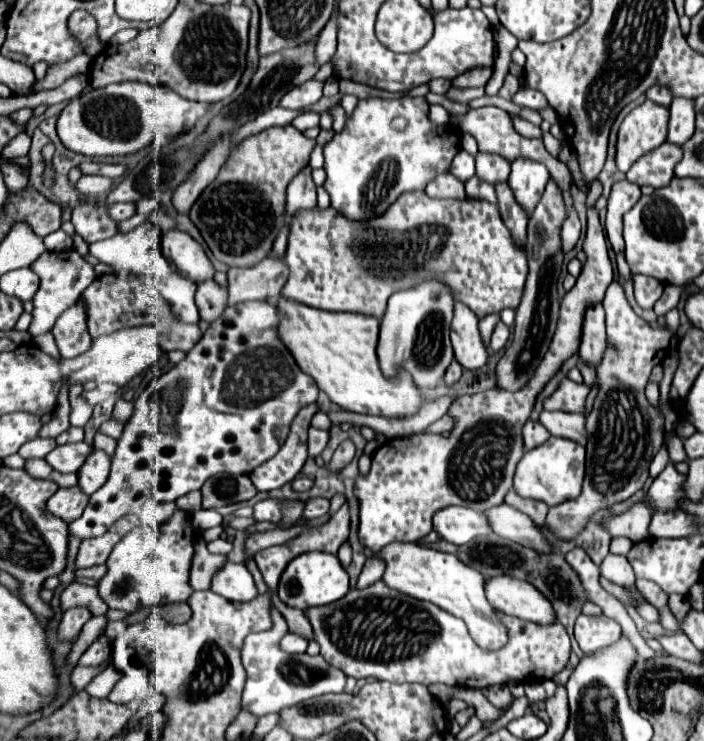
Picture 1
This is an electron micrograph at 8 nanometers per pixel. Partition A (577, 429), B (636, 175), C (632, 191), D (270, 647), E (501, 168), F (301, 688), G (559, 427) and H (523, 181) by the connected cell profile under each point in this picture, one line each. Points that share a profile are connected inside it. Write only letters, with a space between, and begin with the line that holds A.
A G
B
C
D F
E
H

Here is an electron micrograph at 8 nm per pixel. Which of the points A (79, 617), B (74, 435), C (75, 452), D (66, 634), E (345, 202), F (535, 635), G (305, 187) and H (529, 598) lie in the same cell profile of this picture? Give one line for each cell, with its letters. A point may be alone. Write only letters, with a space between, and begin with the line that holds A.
A D
B
C
E
F
G
H

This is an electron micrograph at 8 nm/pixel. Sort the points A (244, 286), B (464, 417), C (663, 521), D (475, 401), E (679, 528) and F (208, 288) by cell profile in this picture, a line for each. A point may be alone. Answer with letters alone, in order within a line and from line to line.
A
B D
C E
F

